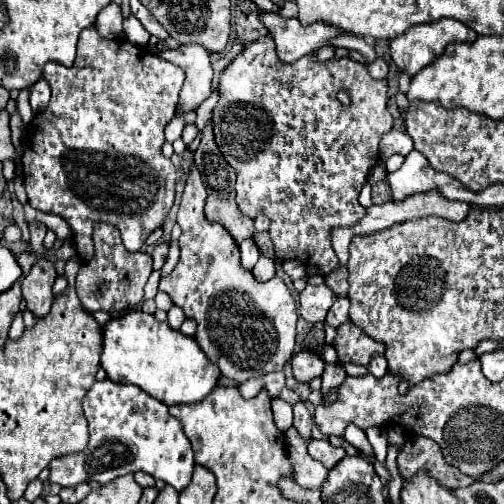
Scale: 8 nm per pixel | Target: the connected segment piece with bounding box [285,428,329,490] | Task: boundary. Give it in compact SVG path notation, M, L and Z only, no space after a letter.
M289 428L285 432L285 438L287 438L287 450L291 454L291 462L295 466L295 482L303 488L319 490L321 484L325 482L329 470L321 462L317 462L309 456L307 442L299 436L299 432L295 428Z

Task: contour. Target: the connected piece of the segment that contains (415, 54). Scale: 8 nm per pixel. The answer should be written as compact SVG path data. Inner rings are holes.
M441 18L441 20L431 22L431 24L419 24L419 26L409 28L401 36L393 38L389 46L391 46L391 58L399 66L399 70L413 76L415 72L433 64L443 54L447 44L451 44L451 42L475 42L477 38L479 38L479 34L475 34L475 30L471 30L463 22L451 20L451 18Z

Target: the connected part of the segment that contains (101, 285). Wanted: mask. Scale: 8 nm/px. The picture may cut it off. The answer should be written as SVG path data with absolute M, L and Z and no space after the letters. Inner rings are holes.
M99 222L95 226L93 240L95 240L95 256L93 256L93 260L89 260L87 264L81 266L81 270L77 274L77 284L75 284L81 304L89 312L99 312L99 310L125 312L125 310L137 308L139 302L143 300L143 286L145 286L151 270L153 268L159 270L165 264L169 244L167 242L155 244L153 258L145 252L129 252L119 238L119 230L115 230L115 226L103 224L103 222Z

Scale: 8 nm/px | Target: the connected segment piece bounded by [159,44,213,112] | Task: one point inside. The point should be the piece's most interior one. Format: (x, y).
(193, 58)

